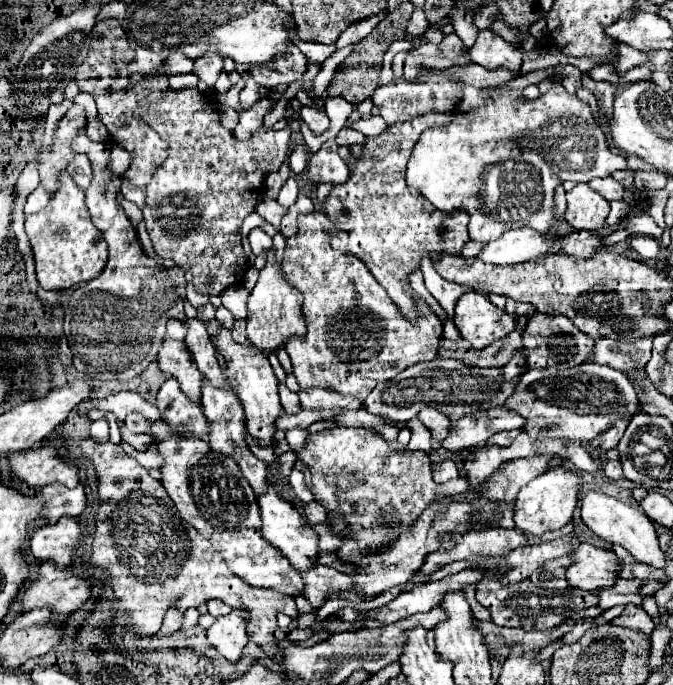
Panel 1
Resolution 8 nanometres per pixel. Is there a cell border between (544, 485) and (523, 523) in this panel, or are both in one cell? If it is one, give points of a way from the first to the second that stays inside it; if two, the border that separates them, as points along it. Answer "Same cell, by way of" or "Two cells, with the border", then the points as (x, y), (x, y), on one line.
Same cell, by way of (544, 514)

